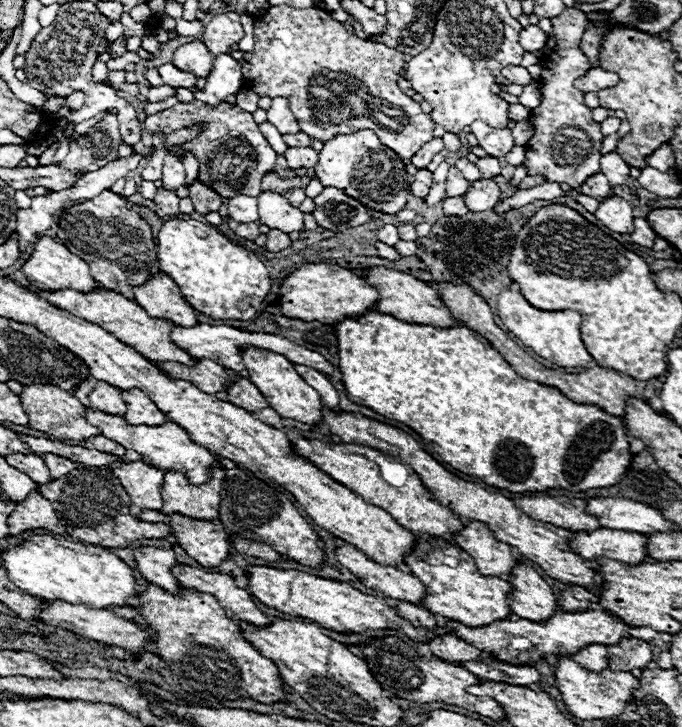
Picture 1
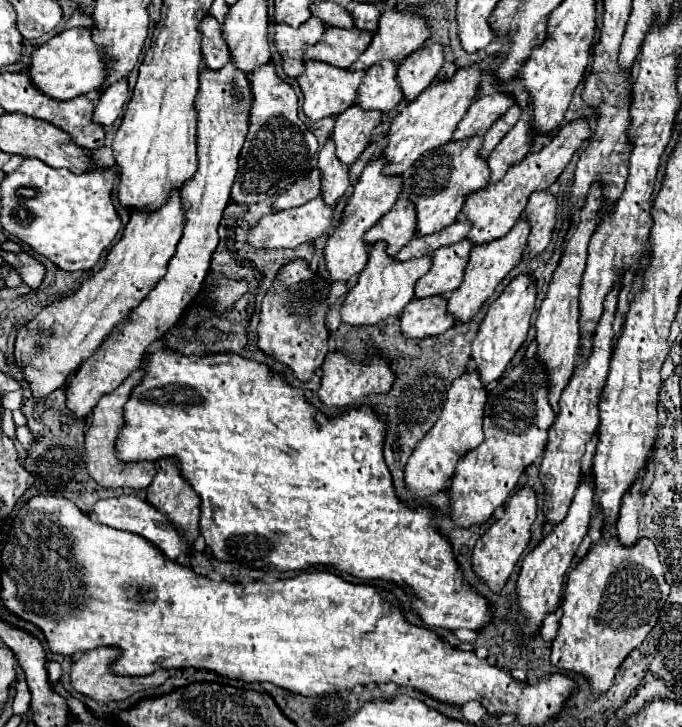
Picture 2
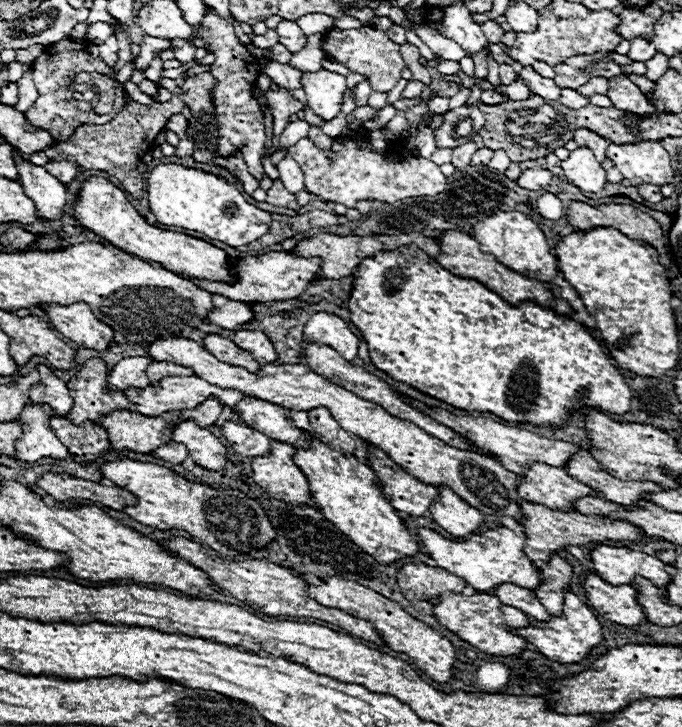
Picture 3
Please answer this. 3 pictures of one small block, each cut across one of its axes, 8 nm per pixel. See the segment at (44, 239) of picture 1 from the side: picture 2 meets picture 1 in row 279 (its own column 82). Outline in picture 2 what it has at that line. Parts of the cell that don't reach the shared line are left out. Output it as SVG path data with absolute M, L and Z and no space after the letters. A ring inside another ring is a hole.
M68 28L34 50L30 76L48 96L54 96L56 100L70 100L96 90L98 84L104 84L108 62L110 60L104 54L104 48L92 40L92 28Z

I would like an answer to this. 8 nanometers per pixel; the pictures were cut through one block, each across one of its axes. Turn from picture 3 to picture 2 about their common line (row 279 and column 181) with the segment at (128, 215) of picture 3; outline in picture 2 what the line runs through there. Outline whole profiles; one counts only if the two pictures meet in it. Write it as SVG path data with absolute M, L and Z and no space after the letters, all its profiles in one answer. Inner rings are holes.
M180 190L170 192L166 202L156 210L136 208L120 242L110 250L106 266L86 280L72 296L46 306L20 330L14 358L22 366L24 378L30 382L36 398L44 398L52 390L64 386L68 376L102 344L110 330L126 318L126 312L134 310L138 300L142 300L156 280L162 278L170 256L174 256L184 224L186 210Z

